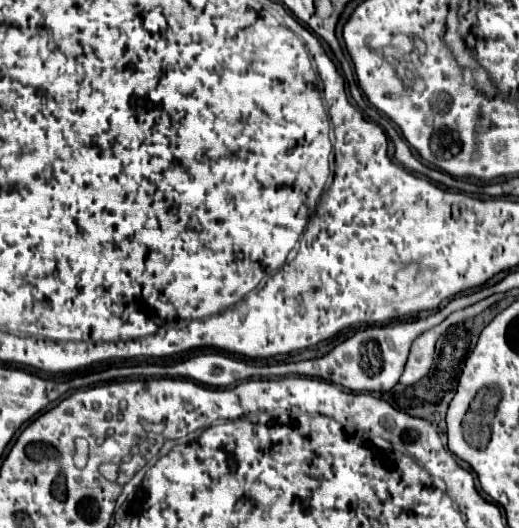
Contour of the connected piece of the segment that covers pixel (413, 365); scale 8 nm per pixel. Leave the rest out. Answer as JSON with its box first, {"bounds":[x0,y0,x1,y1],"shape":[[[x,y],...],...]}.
{"bounds":[401,295,501,385],"shape":[[[491,295],[491,297],[487,297],[487,299],[479,301],[479,303],[475,303],[475,305],[467,307],[467,309],[463,309],[463,311],[457,311],[457,313],[453,313],[449,319],[445,319],[441,325],[433,327],[431,331],[427,331],[427,333],[423,333],[419,339],[415,339],[415,343],[413,343],[413,347],[411,347],[411,353],[409,353],[409,361],[407,361],[405,371],[403,371],[403,375],[401,375],[401,383],[403,383],[403,385],[413,385],[413,383],[421,381],[423,377],[427,377],[429,371],[431,371],[431,367],[433,367],[433,363],[435,363],[435,343],[437,343],[437,339],[439,339],[449,327],[453,327],[455,323],[461,323],[461,321],[467,319],[467,317],[479,315],[481,311],[485,311],[489,305],[497,303],[499,299],[501,299],[499,295]]]}

